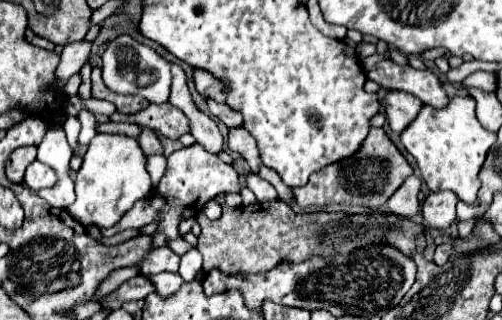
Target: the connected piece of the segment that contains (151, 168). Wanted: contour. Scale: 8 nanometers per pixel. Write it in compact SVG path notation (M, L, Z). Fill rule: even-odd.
M154 155L154 157L148 157L148 173L152 177L152 191L158 187L158 181L160 181L160 175L164 173L164 167L166 167L166 157L164 155Z

